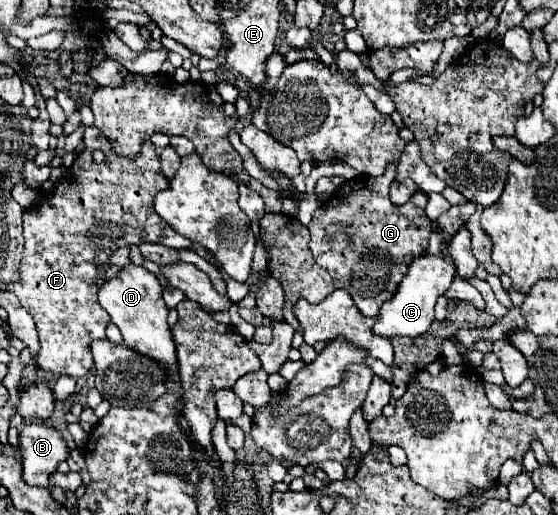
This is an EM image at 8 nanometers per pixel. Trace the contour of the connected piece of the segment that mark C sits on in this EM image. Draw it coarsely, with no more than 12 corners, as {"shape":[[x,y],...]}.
{"shape":[[442,254],[410,264],[374,334],[416,338],[434,322],[454,264]]}

